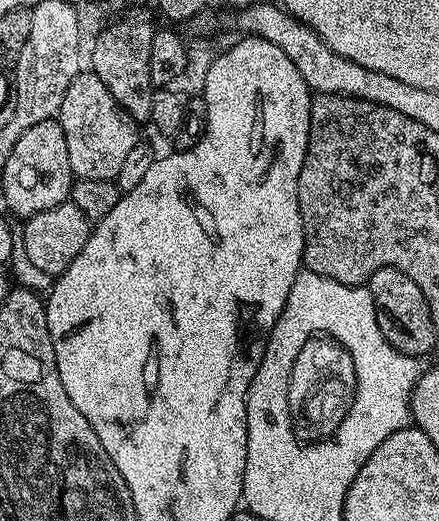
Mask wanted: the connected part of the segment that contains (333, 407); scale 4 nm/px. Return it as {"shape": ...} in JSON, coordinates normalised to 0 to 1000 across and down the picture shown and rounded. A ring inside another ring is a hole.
{"shape":[[[745,645],[697,651],[656,724],[656,787],[677,835],[702,852],[754,841],[809,756],[806,691],[797,691],[797,676],[788,676],[781,660]]]}

